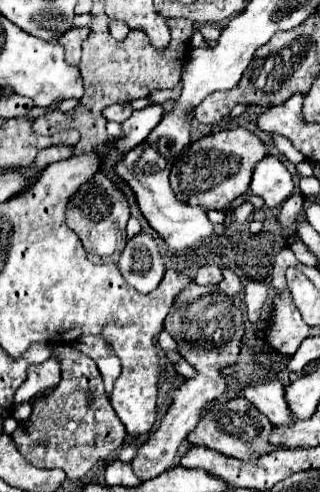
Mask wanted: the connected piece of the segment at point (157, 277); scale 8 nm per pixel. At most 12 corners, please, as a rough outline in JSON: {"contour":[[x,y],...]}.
{"contour":[[145,232],[127,242],[117,266],[141,294],[165,274],[157,244]]}

